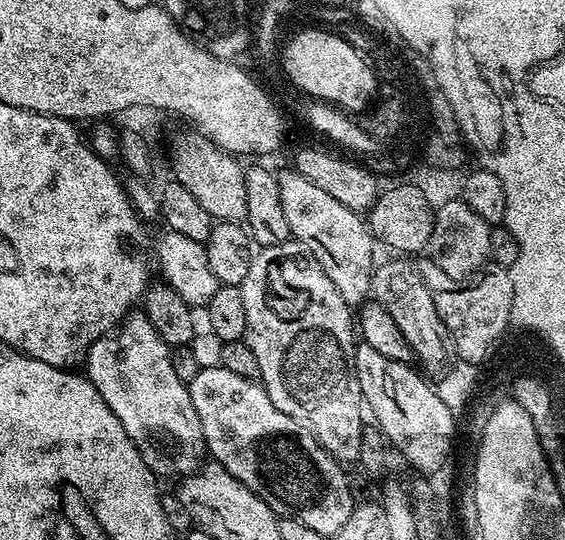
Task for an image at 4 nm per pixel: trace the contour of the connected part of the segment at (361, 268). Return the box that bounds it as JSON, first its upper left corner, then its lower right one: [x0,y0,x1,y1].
[277,167,376,307]

